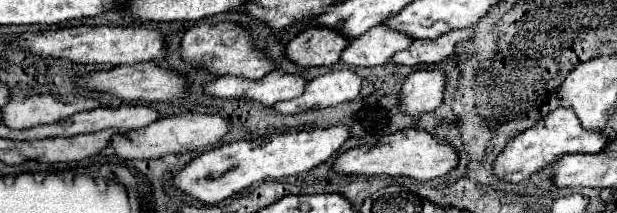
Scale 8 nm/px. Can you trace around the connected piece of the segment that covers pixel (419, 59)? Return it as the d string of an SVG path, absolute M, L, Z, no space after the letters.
M465 29L465 31L451 31L449 35L441 35L441 39L415 39L413 47L397 53L393 61L401 65L439 65L455 55L457 43L473 37L475 33Z

